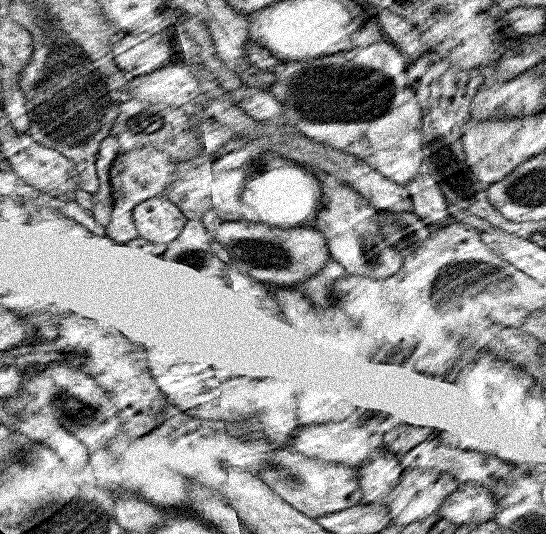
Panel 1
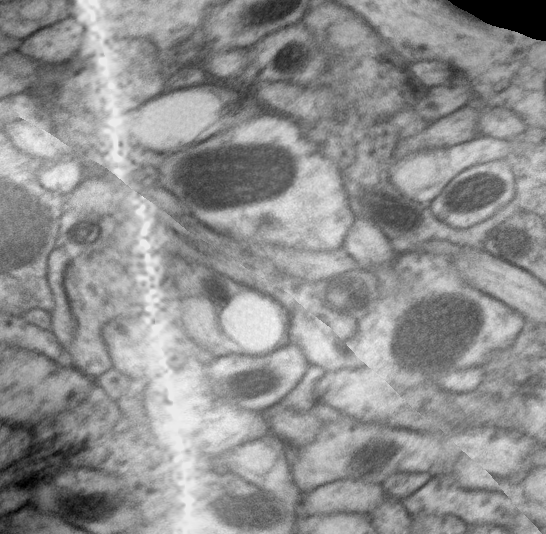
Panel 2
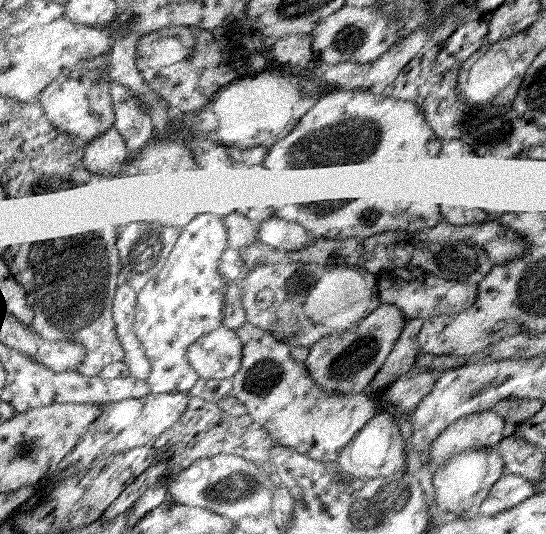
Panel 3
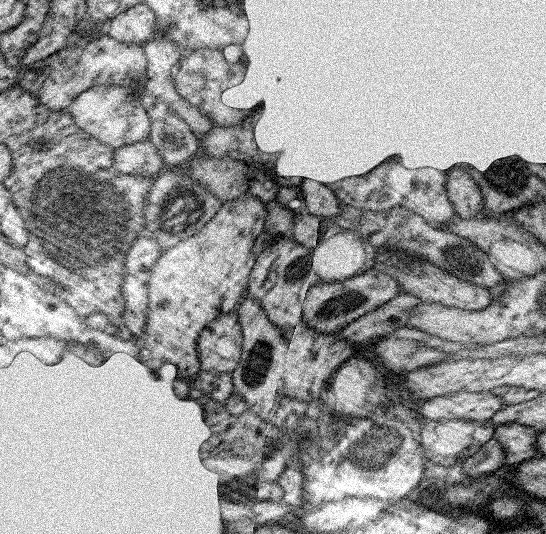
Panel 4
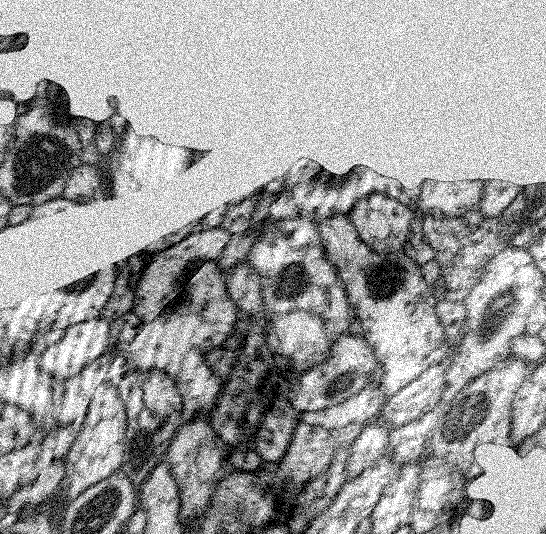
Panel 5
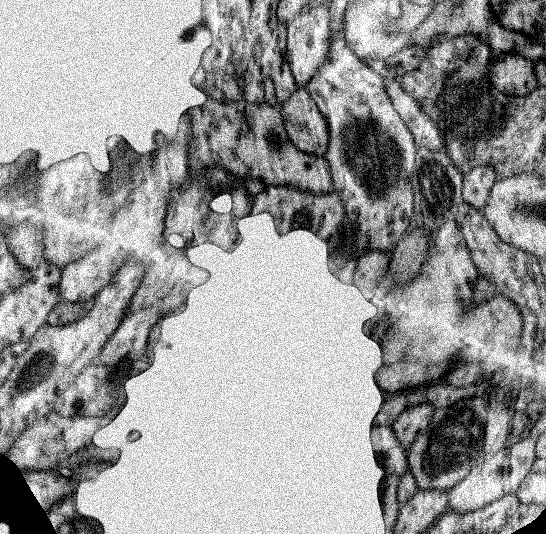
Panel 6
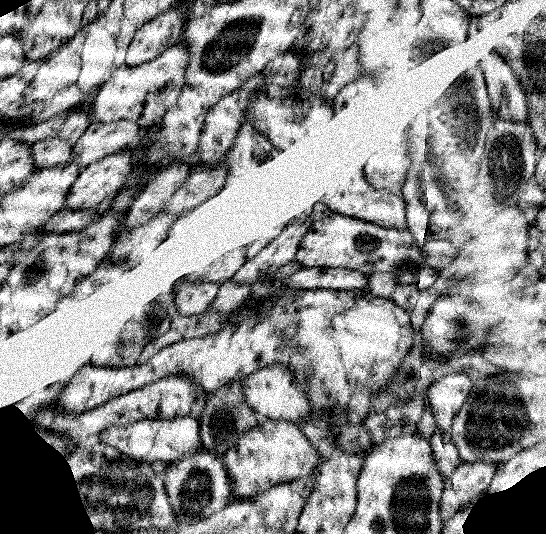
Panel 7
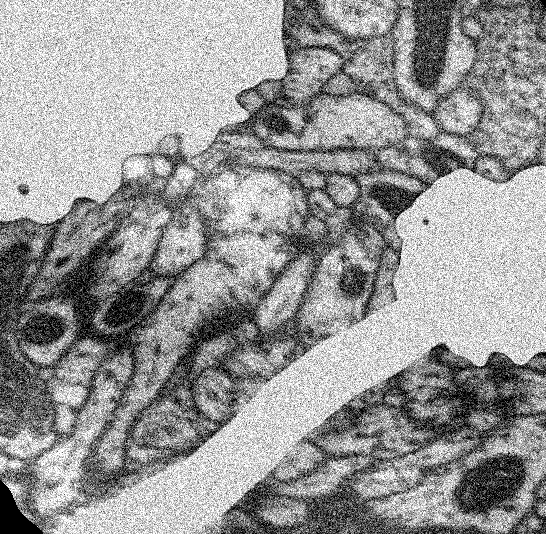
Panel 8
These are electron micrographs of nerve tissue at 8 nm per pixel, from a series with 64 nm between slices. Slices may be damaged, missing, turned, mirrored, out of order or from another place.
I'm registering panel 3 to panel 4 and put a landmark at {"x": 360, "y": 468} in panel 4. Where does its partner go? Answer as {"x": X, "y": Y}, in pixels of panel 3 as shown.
{"x": 363, "y": 526}

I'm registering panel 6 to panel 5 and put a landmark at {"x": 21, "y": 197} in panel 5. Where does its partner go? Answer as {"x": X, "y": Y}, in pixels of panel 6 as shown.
{"x": 419, "y": 480}

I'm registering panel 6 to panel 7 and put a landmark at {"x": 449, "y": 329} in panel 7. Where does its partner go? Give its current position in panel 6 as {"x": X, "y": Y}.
{"x": 408, "y": 363}

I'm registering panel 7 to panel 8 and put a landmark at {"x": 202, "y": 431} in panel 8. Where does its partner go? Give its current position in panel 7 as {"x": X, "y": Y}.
{"x": 127, "y": 262}

